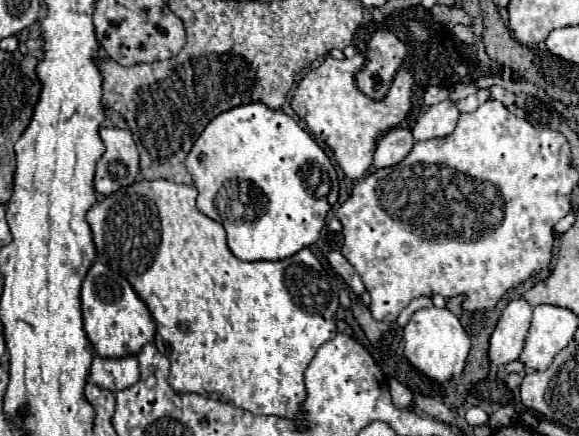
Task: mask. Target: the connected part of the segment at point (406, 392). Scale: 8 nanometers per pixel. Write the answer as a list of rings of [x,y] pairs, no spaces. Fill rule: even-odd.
[[[390,379],[388,381],[390,385],[390,393],[392,393],[392,401],[398,409],[408,409],[412,405],[412,391],[408,387],[404,387],[402,383],[398,383],[396,379]]]

